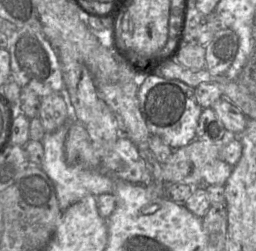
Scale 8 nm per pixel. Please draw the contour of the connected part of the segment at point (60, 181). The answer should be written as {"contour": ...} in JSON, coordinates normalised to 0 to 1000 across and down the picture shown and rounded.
{"contour":[[[270,490],[266,498],[250,498],[211,526],[176,530],[160,562],[172,594],[172,625],[156,665],[203,717],[215,745],[230,829],[242,841],[254,841],[270,821],[309,801],[336,777],[363,777],[379,785],[395,773],[441,769],[453,721],[434,705],[414,701],[410,693],[391,693],[367,677],[320,665],[273,665],[258,649],[250,566],[266,522]]]}

